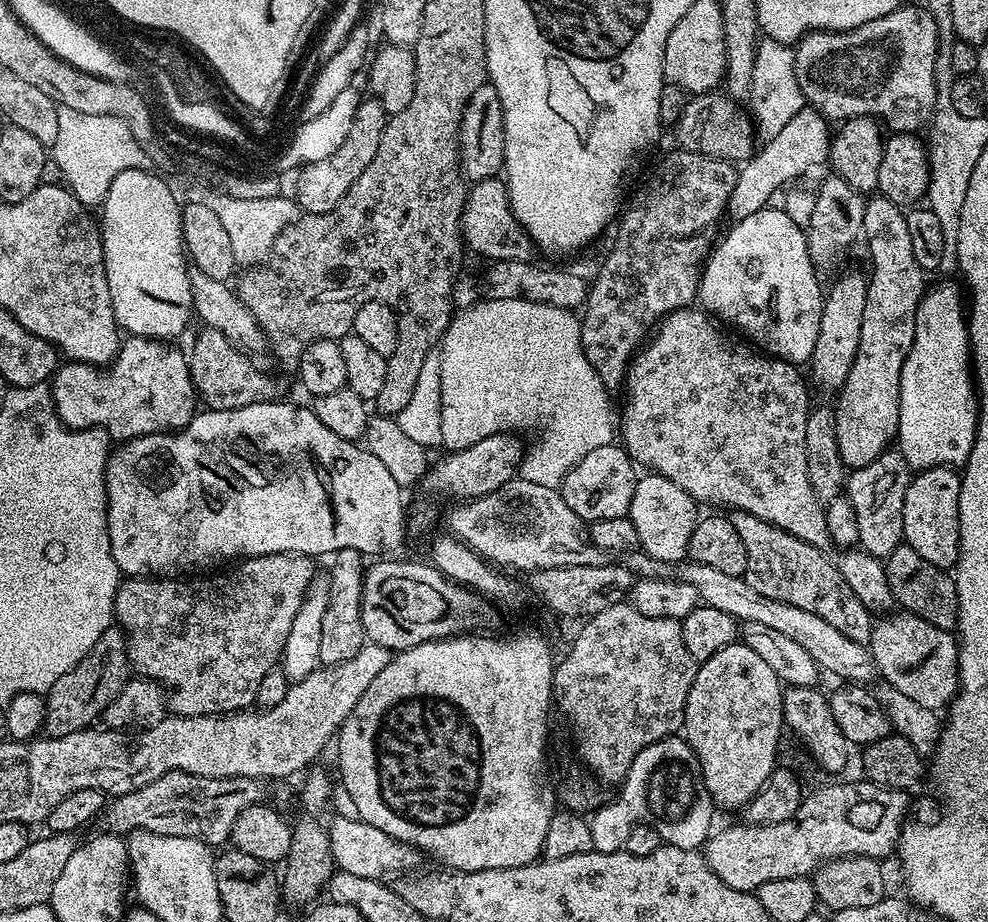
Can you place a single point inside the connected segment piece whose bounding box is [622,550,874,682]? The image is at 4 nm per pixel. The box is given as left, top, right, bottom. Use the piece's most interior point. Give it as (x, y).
(832, 652)

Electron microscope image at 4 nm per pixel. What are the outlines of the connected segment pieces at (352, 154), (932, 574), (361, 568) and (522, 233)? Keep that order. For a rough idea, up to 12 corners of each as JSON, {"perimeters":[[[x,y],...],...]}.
{"perimeters":[[[364,98],[342,146],[295,173],[294,199],[326,214],[374,162],[389,113]],[[903,542],[885,557],[903,611],[955,629],[951,573]],[[331,557],[321,665],[341,664],[366,643],[365,557]],[[500,178],[469,187],[467,251],[526,262],[538,252]]]}

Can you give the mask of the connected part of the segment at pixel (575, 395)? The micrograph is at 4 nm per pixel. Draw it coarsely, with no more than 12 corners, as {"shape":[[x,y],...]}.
{"shape":[[480,298],[441,358],[441,445],[528,418],[559,489],[613,443],[575,311]]}

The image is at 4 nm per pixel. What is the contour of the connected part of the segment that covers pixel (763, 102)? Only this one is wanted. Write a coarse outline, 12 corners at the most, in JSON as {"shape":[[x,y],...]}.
{"shape":[[757,43],[748,99],[767,142],[806,106],[795,51]]}

